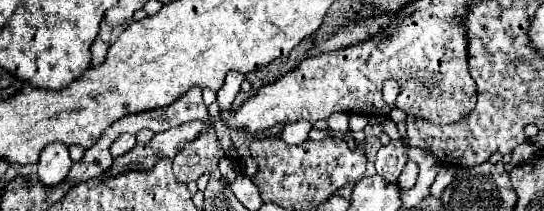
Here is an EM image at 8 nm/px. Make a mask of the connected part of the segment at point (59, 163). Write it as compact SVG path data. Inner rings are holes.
M51 143L41 151L41 159L37 163L39 181L45 187L55 187L55 185L63 183L71 165L73 165L73 161L69 157L67 147L59 145L59 143Z

